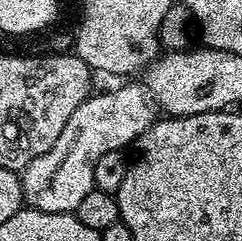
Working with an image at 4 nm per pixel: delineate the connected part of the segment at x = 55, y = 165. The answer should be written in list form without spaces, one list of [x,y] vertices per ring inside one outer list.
[[[143,84],[116,87],[113,91],[93,94],[66,121],[62,137],[42,157],[34,157],[20,175],[24,202],[33,211],[67,215],[78,209],[86,193],[94,190],[94,165],[107,151],[124,151],[135,144],[138,136],[154,123],[158,111]]]

